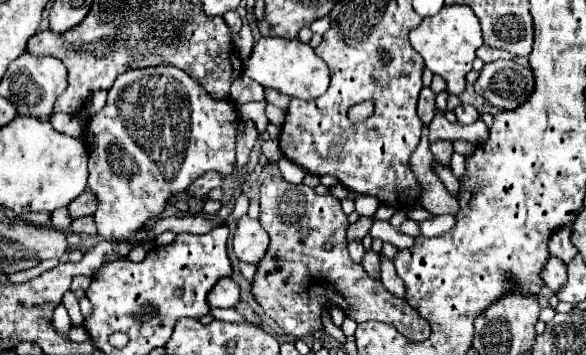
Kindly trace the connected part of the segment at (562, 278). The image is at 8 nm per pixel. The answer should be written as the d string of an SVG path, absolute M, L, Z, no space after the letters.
M550 256L544 270L542 270L542 278L552 292L558 292L566 282L566 264L560 262L560 258Z

